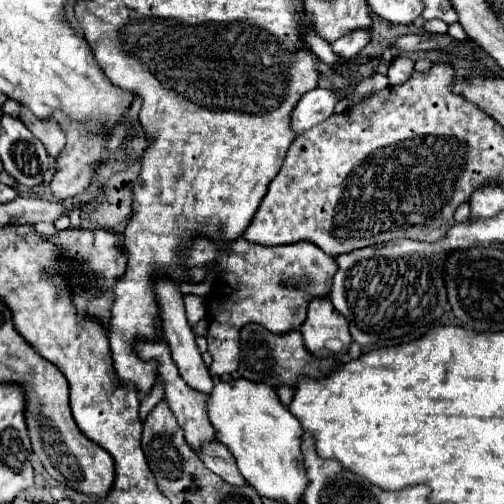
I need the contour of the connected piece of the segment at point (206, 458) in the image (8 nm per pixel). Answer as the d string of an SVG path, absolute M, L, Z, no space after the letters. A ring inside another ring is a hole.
M212 441L212 443L206 443L200 451L196 451L198 457L204 461L204 465L220 475L226 483L234 485L234 487L242 487L246 485L246 479L240 475L238 467L236 467L236 459L234 455L226 449L226 445L222 445L220 441Z

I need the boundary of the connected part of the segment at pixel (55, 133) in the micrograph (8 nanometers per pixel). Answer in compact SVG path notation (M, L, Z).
M20 105L20 119L26 123L26 127L32 131L34 137L38 137L44 147L48 149L50 157L56 157L56 153L60 153L60 149L66 143L64 133L60 131L56 121L46 121L46 119L38 119L30 109L26 109L24 105Z

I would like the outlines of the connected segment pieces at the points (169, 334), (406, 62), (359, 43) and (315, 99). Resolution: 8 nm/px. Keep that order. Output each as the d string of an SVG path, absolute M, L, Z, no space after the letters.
M160 281L158 283L158 301L162 301L162 331L164 331L164 337L166 337L166 343L170 347L170 353L172 353L172 359L182 375L182 379L196 391L200 393L206 393L210 395L212 389L214 389L214 381L208 373L208 367L204 365L200 353L198 353L198 347L196 347L196 335L194 331L190 329L188 321L186 321L186 315L184 315L184 303L182 303L182 293L178 291L176 285L170 285L170 281Z
M396 57L388 67L388 81L390 85L404 83L414 71L414 61L408 57Z
M348 33L346 37L340 37L332 43L332 51L338 57L338 65L344 65L350 57L354 57L362 47L368 45L372 39L372 33Z
M312 89L300 97L290 113L290 119L328 119L334 113L338 95L330 89Z

